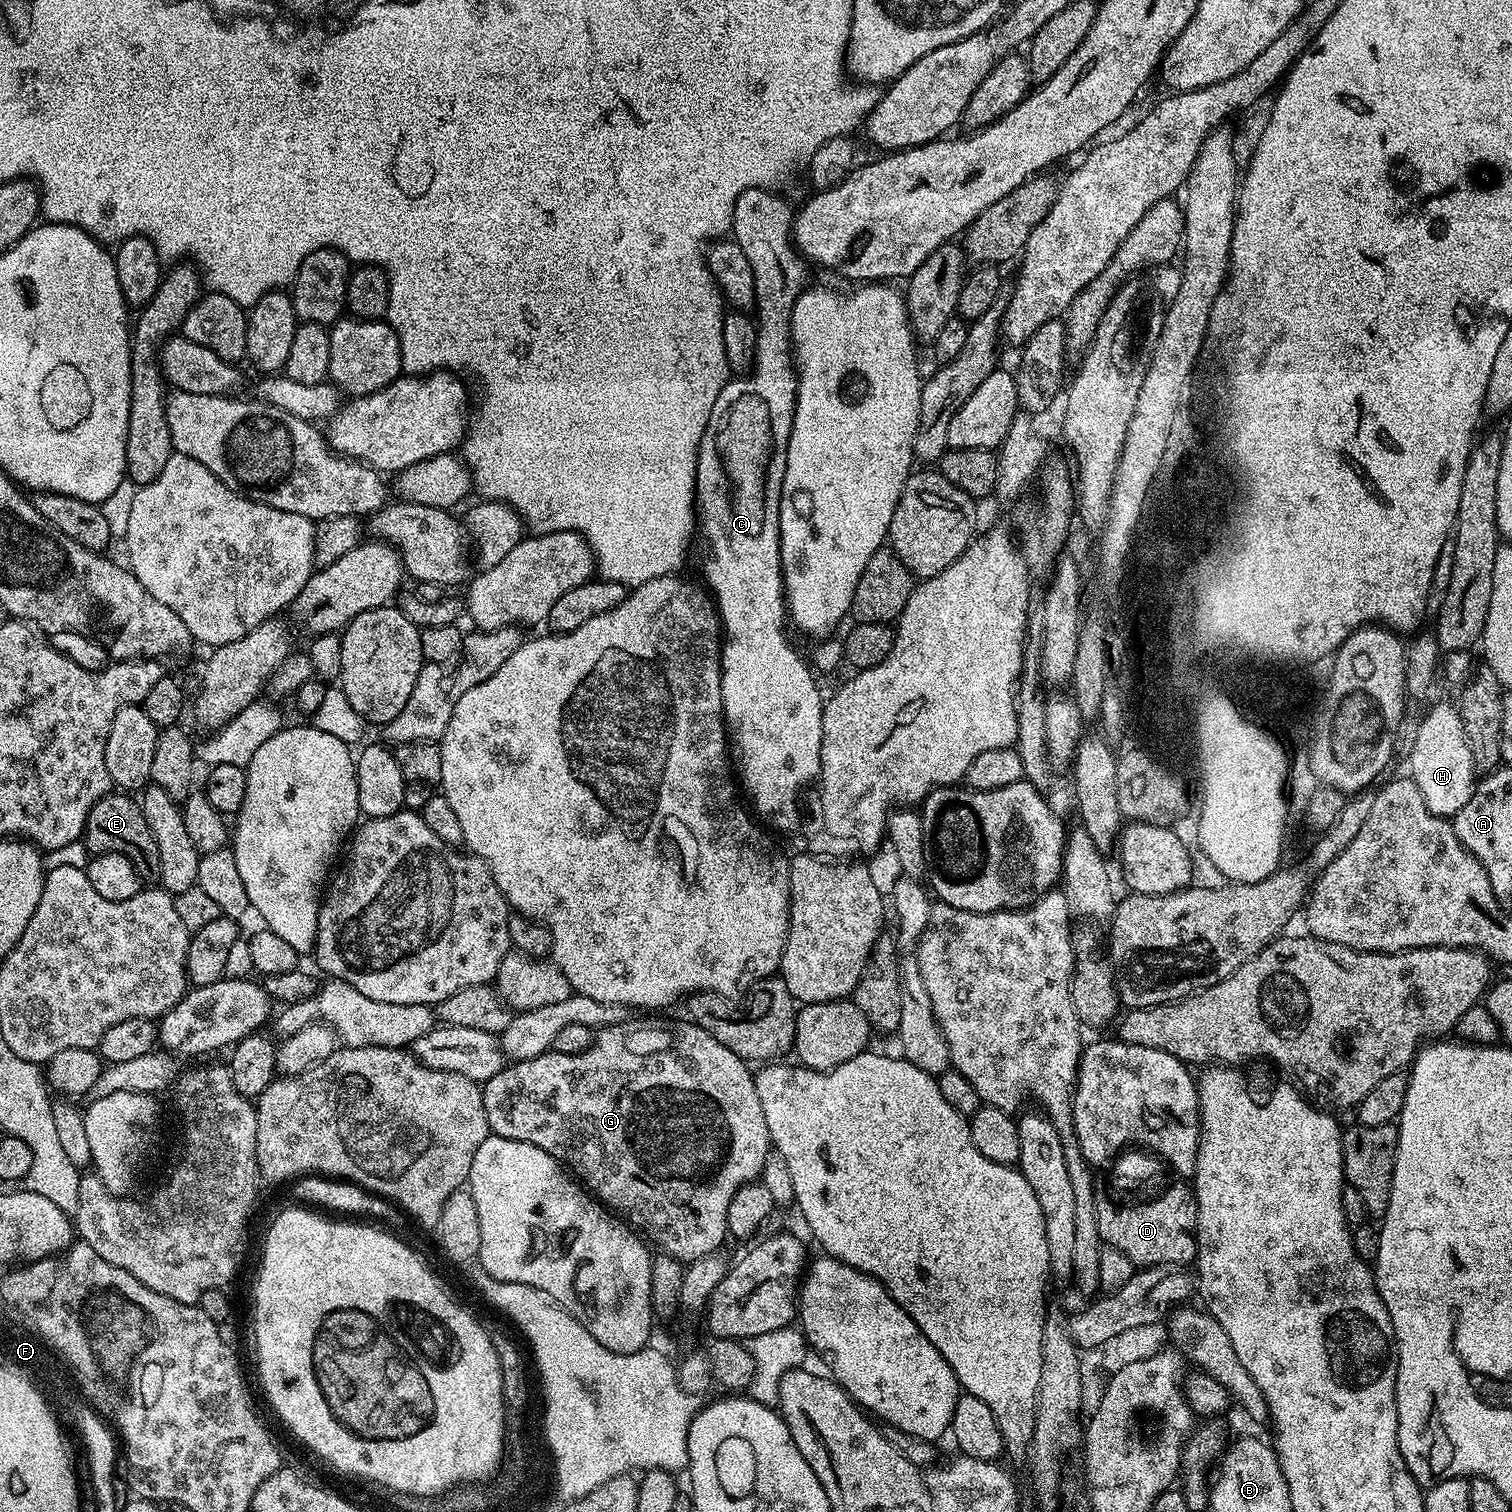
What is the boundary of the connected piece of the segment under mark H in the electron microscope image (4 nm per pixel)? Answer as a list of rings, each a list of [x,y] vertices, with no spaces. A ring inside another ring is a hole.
[[[1455,703],[1436,704],[1424,716],[1424,721],[1416,728],[1416,737],[1412,740],[1412,753],[1408,756],[1410,778],[1422,790],[1422,798],[1426,806],[1435,816],[1451,818],[1456,815],[1466,802],[1470,802],[1474,791],[1474,765],[1468,750],[1468,740],[1464,737],[1464,729],[1460,727],[1460,710]]]

